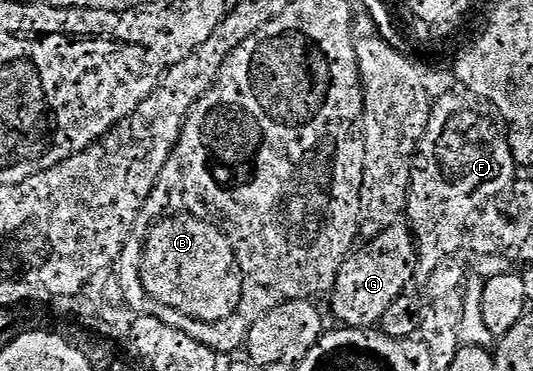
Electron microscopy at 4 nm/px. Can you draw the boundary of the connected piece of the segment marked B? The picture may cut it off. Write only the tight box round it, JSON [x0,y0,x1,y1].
[140,214,242,324]

